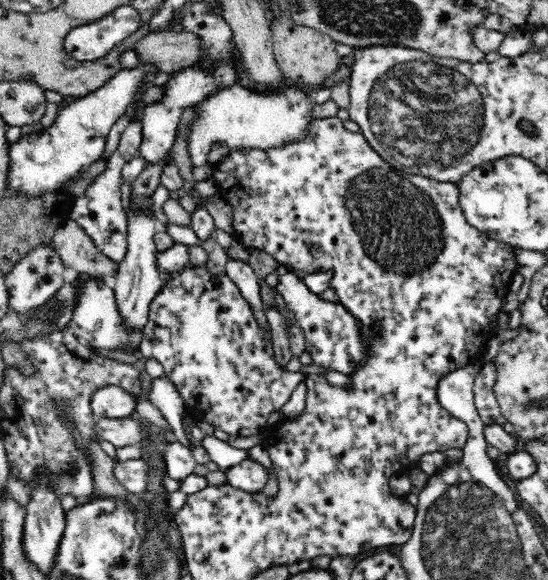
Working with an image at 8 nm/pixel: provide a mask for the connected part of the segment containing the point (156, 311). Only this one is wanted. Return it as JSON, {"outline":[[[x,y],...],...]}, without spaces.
{"outline":[[[202,265],[164,276],[166,283],[150,303],[140,354],[144,359],[153,357],[163,365],[165,377],[185,400],[185,414],[193,421],[207,421],[214,426],[215,434],[226,437],[237,436],[243,427],[266,430],[271,413],[281,410],[298,384],[310,378],[287,371],[275,362],[270,333],[265,333],[256,323],[251,306],[227,273],[213,275]]]}

